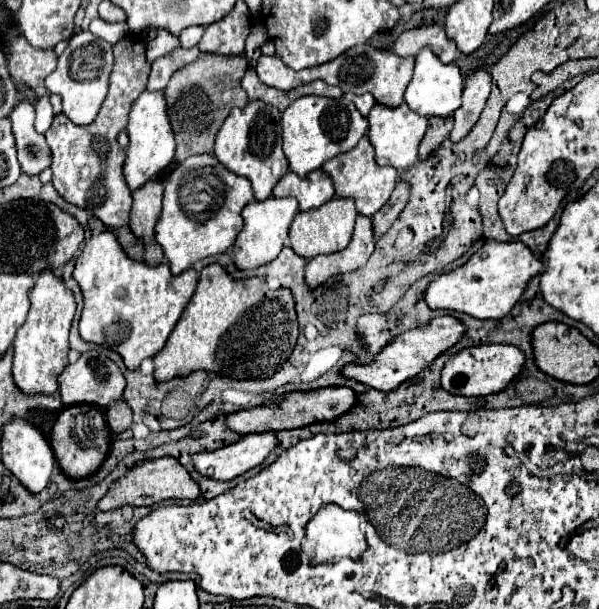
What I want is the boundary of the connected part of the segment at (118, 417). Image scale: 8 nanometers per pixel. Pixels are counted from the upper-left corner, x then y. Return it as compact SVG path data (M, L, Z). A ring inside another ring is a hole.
M125 400L111 404L111 408L107 408L105 416L107 416L107 424L113 430L113 434L121 434L121 432L129 430L133 424L133 412Z

